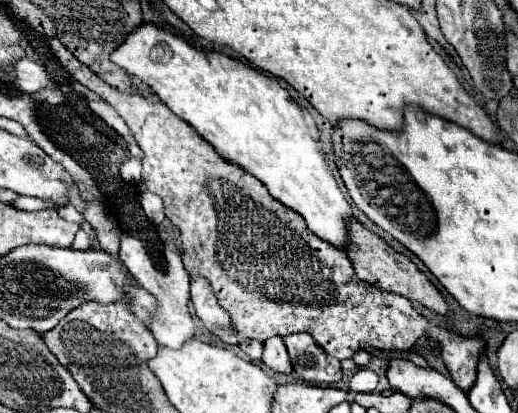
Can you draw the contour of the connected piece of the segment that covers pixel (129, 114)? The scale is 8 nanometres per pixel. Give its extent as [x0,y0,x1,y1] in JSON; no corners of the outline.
[45,38,485,392]

